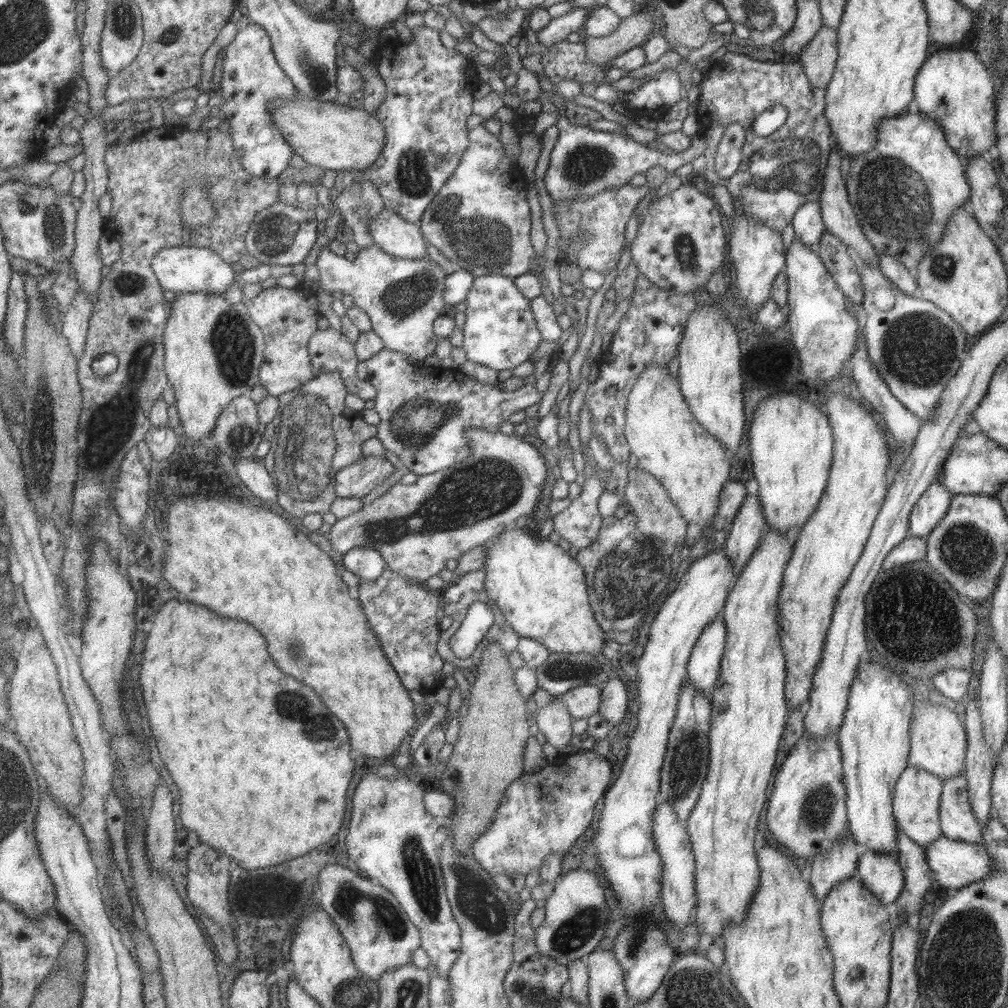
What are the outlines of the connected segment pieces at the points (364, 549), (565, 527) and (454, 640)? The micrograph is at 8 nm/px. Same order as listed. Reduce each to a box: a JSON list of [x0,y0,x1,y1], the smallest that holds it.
[[342,546,386,581],[553,473,605,548],[449,601,495,659]]

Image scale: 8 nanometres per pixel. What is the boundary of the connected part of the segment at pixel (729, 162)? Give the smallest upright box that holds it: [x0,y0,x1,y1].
[714,122,745,178]

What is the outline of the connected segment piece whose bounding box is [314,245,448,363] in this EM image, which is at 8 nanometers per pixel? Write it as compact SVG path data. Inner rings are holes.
M367 245L360 247L352 261L333 254L327 246L321 247L314 264L319 273L316 288L319 286L327 292L340 290L351 296L354 304L369 317L371 331L381 339L383 349L399 352L407 360L419 361L419 363L425 361L425 358L435 351L439 339L433 333L433 322L448 308L442 299L446 274L437 263L425 257L421 259L395 258L377 245Z

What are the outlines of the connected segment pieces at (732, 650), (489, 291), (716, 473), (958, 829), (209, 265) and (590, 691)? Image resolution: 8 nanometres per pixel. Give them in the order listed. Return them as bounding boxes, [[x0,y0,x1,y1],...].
[[686,494,792,941],[462,274,542,372],[623,362,730,529],[938,772,982,843],[152,246,239,294],[557,684,600,719]]

